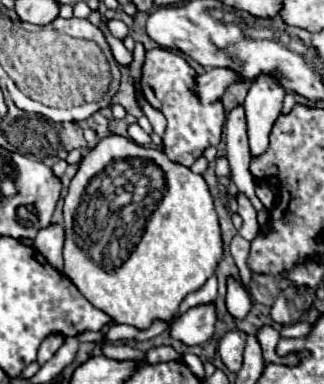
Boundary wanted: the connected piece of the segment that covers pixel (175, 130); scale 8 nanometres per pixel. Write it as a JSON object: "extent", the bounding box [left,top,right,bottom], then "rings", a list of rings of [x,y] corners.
{"extent":[141,47,225,167],"rings":[[[161,47],[147,51],[141,75],[141,91],[145,99],[155,105],[167,119],[163,151],[171,161],[177,161],[185,167],[191,167],[207,147],[221,141],[225,125],[225,111],[221,101],[199,101],[199,95],[195,93],[195,75],[195,69],[181,55]]]}

